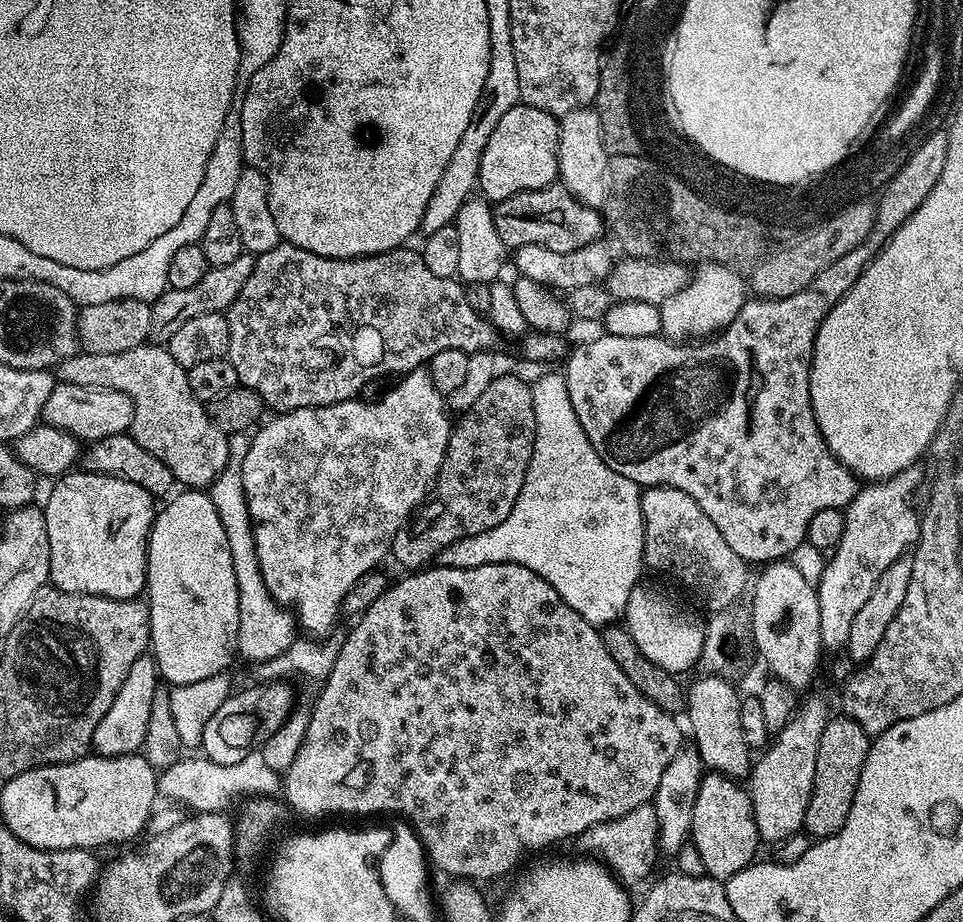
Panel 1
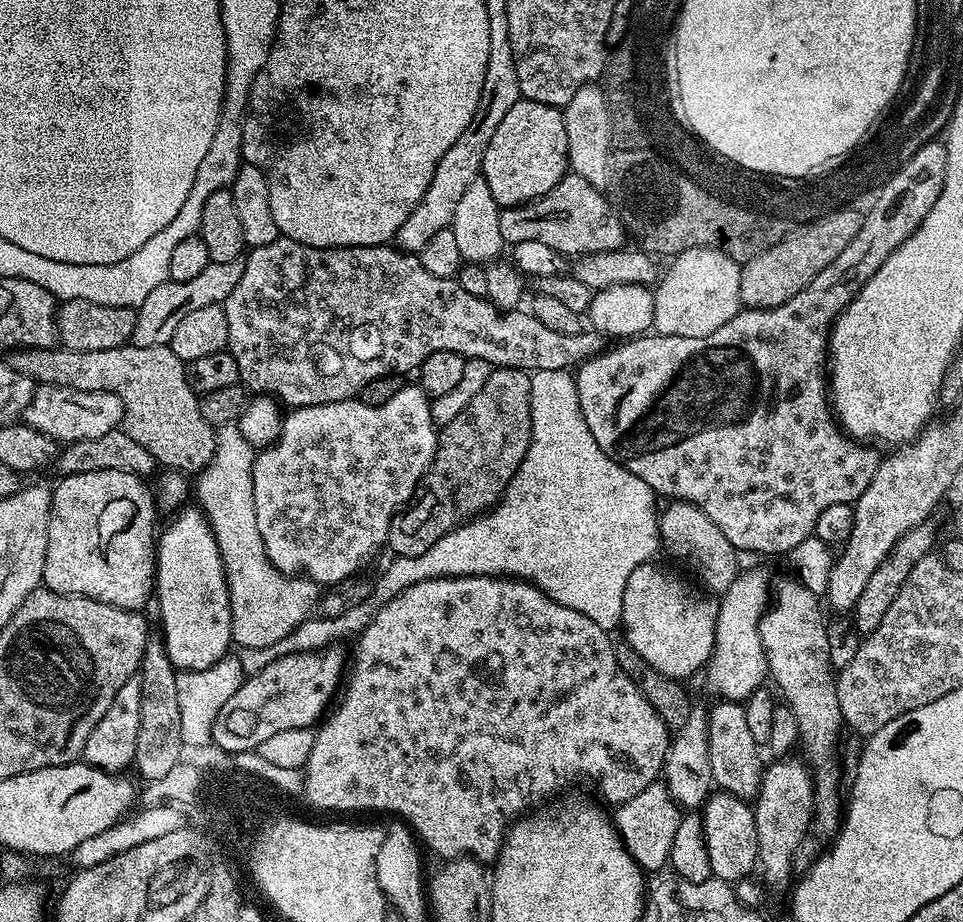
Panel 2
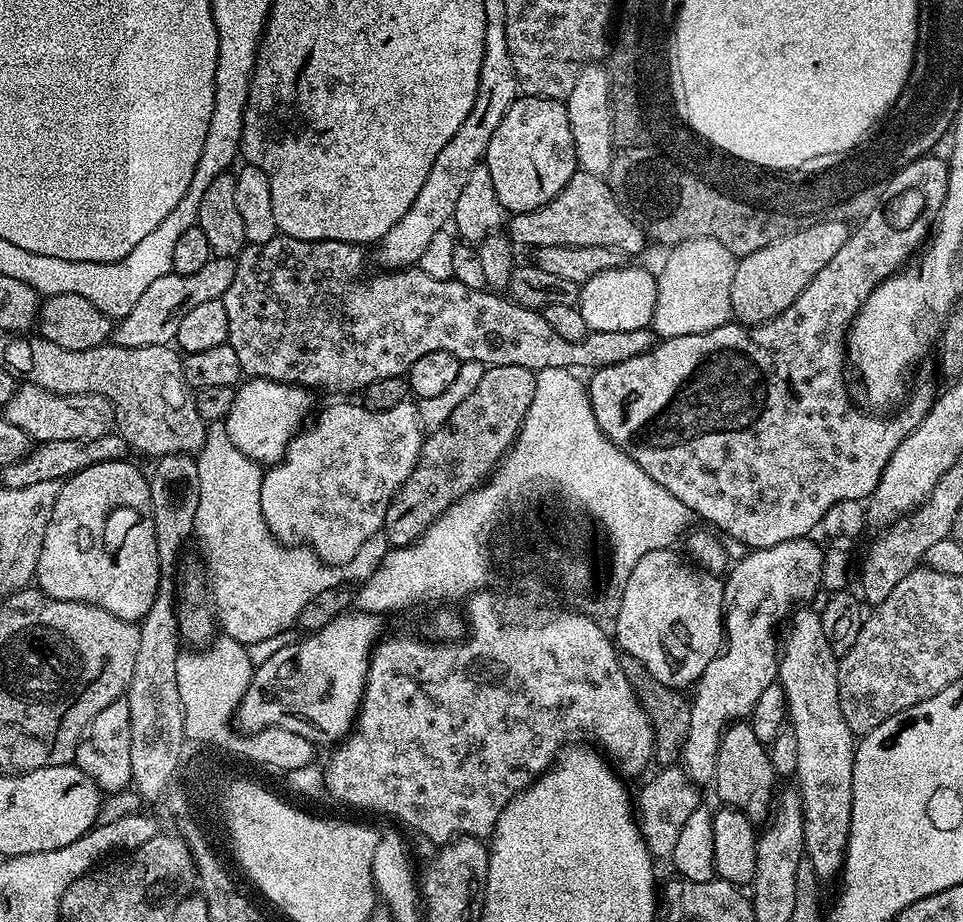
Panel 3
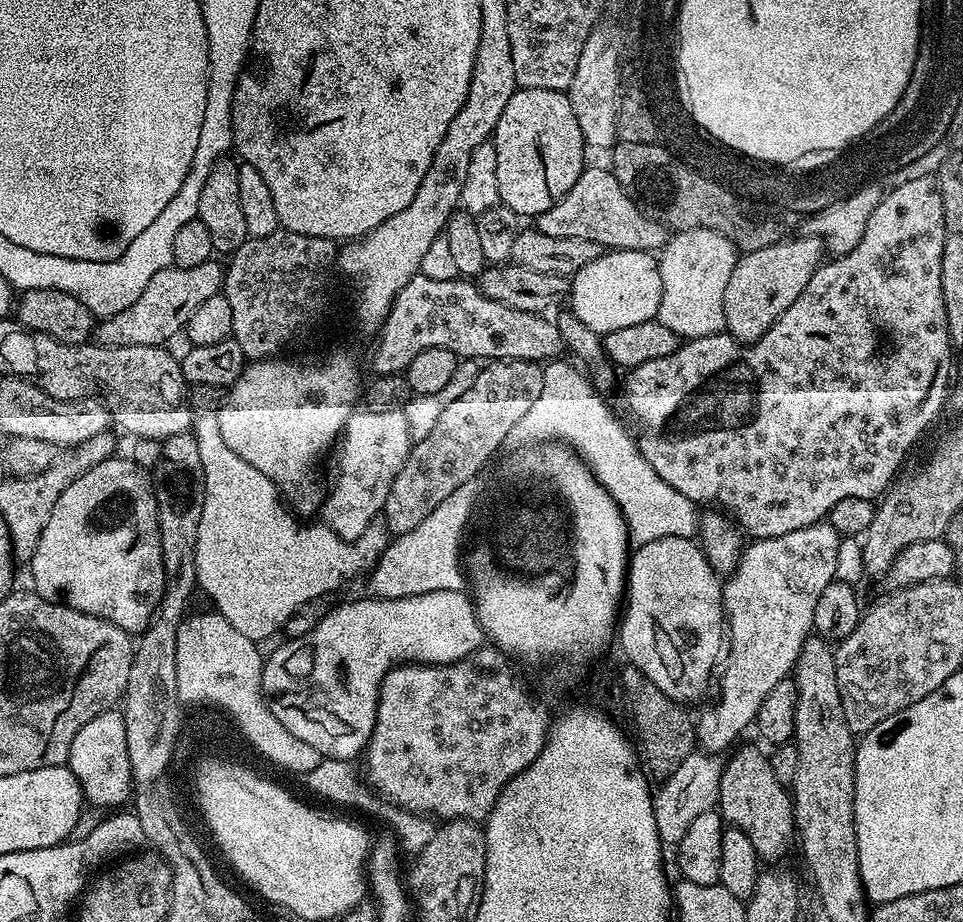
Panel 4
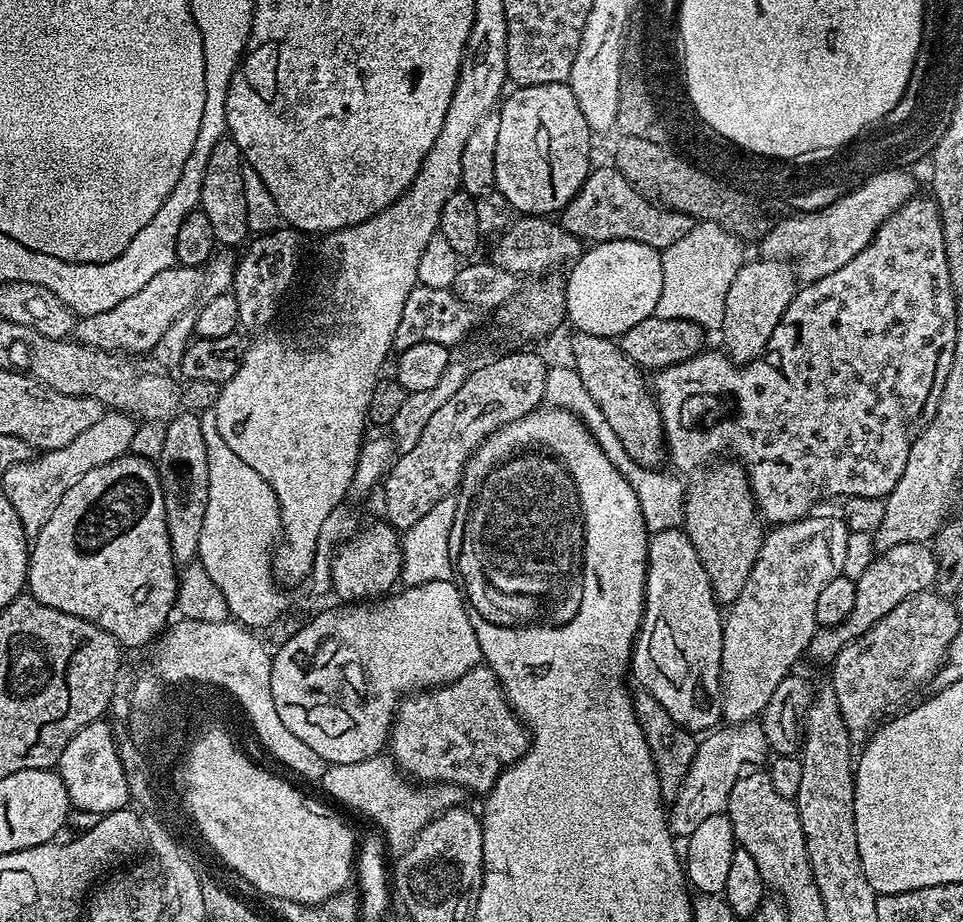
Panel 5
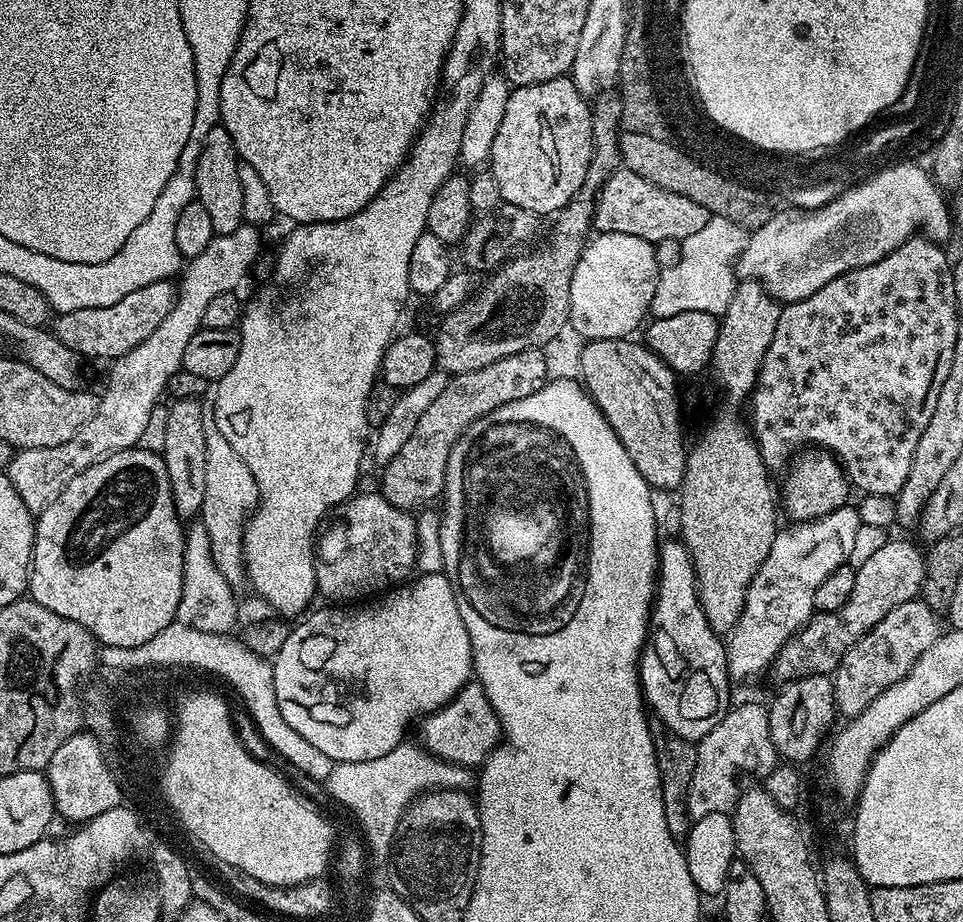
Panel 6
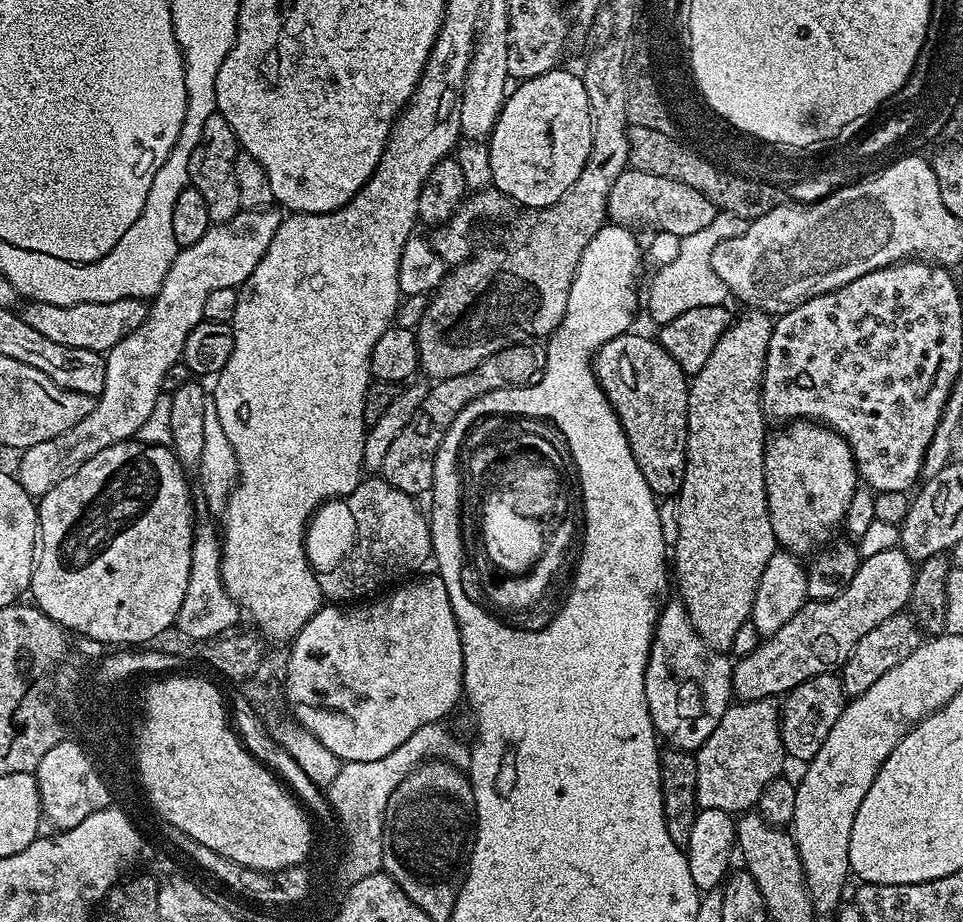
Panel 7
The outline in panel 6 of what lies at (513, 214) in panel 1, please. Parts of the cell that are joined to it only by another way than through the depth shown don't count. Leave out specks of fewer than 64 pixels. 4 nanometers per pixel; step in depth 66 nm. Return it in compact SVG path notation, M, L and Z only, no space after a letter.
M621 166L608 175L594 197L591 227L597 233L634 234L634 238L660 246L663 240L681 242L695 234L705 226L709 215L698 202L654 186L646 178L634 174L634 170Z

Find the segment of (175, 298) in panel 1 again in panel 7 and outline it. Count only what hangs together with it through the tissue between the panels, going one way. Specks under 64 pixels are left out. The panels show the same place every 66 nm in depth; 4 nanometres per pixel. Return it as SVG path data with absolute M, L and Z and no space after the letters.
M122 298L118 302L82 302L74 306L54 306L50 302L37 300L25 303L22 315L26 326L34 326L38 334L58 342L62 346L75 346L77 350L94 350L107 354L111 348L118 346L124 338L148 316L149 305L143 300Z

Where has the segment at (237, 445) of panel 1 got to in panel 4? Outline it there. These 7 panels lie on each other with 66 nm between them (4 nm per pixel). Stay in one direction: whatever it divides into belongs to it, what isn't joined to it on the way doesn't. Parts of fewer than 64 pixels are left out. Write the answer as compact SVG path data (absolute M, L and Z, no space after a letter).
M195 413L190 431L198 442L204 479L202 516L198 518L196 543L196 582L199 591L204 591L212 599L211 607L226 618L234 630L246 634L246 638L263 642L267 636L279 633L284 623L297 615L301 608L309 607L314 598L328 596L335 588L342 587L344 580L352 580L365 571L364 576L374 569L380 556L387 550L390 533L383 522L372 523L360 535L357 544L342 539L320 522L300 532L299 526L284 513L276 498L277 485L272 483L269 476L250 466L246 458L238 458L238 454L226 446L222 426L218 426L217 413Z

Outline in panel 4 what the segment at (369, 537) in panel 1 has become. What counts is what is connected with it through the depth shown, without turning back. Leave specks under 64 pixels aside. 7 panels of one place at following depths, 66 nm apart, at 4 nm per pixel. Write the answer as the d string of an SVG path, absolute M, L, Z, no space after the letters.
M353 411L338 437L336 485L324 504L323 523L342 539L359 541L360 535L383 513L386 494L390 494L390 486L398 470L402 470L413 443L403 411L386 414Z

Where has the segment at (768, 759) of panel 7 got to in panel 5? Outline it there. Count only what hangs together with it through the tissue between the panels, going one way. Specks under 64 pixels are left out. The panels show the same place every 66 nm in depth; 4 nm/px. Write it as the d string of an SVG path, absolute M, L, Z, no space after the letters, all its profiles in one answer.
M758 722L720 726L709 731L703 739L696 745L694 762L667 813L668 827L673 837L687 838L698 830L698 822L727 813L733 779L749 766L763 765L770 756L766 734Z

